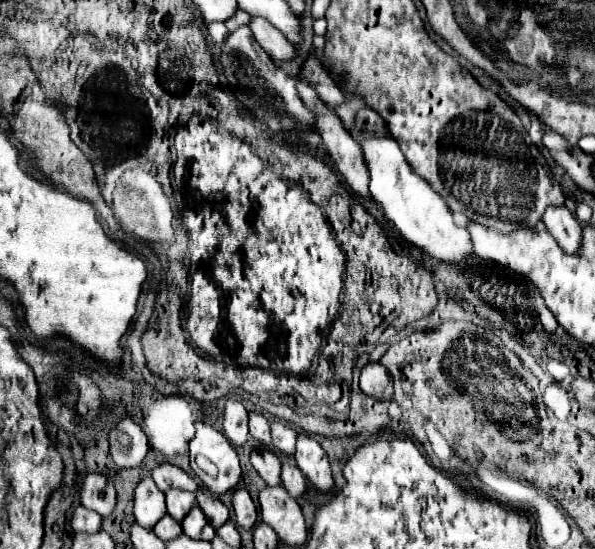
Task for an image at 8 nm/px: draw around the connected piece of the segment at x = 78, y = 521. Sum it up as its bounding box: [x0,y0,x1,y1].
[71,505,101,533]

